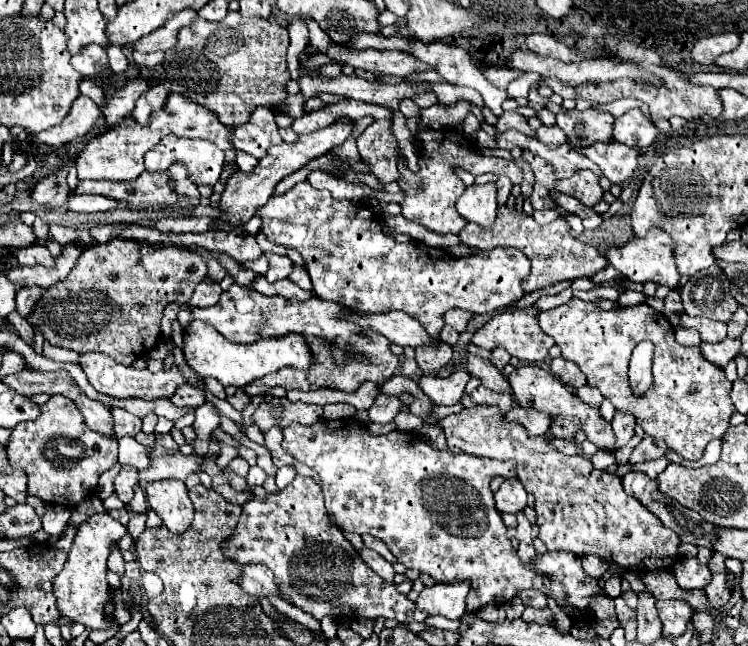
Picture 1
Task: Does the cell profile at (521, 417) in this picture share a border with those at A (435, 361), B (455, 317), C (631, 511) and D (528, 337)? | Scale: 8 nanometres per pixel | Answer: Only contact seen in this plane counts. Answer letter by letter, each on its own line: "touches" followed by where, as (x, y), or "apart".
A: apart
B: apart
C: touches (524, 428)
D: apart

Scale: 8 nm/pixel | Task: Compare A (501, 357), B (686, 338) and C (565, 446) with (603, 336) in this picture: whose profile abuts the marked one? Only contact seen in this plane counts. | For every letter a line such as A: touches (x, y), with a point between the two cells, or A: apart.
A: apart
B: touches (682, 343)
C: apart

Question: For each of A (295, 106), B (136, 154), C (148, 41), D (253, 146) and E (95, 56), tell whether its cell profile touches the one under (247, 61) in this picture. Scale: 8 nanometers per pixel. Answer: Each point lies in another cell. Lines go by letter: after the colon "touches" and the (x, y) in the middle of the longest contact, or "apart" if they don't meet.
A: touches (283, 104)
B: touches (204, 108)
C: touches (179, 32)
D: touches (253, 112)
E: apart

